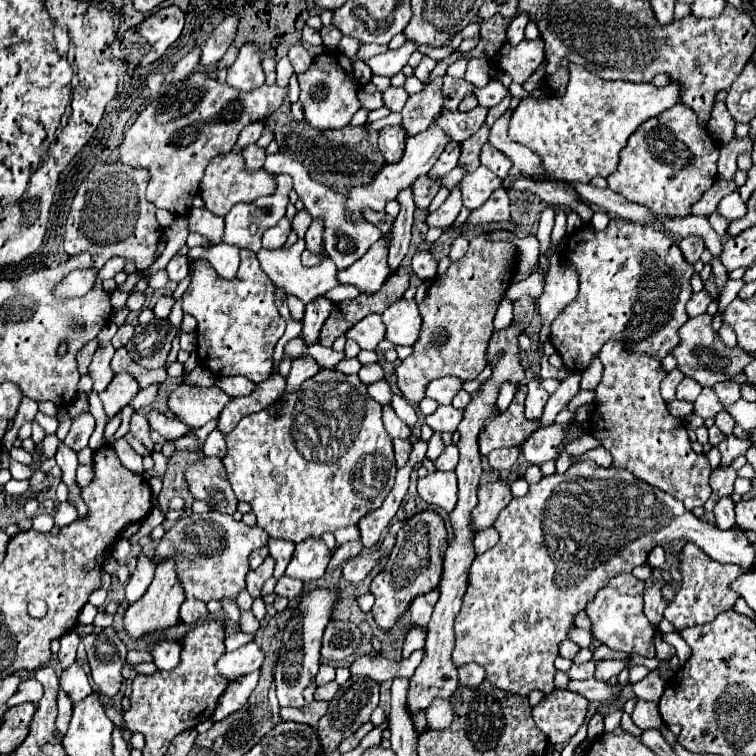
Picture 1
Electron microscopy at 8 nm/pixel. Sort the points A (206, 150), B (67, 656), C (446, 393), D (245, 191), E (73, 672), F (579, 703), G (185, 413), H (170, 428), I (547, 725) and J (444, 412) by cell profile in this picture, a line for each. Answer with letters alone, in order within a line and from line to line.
A
B
C
D
E
F I
G
H
J

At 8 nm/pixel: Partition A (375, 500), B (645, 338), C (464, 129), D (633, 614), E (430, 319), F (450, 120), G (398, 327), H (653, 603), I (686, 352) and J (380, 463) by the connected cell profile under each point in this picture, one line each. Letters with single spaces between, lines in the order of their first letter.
A J
B
C F
D
E
G
H
I

